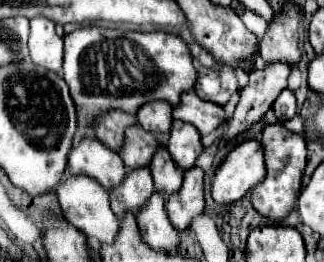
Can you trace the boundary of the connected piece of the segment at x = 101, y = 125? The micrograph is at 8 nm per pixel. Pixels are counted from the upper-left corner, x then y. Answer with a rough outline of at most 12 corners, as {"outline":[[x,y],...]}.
{"outline":[[112,111],[96,121],[96,137],[114,153],[136,117]]}

